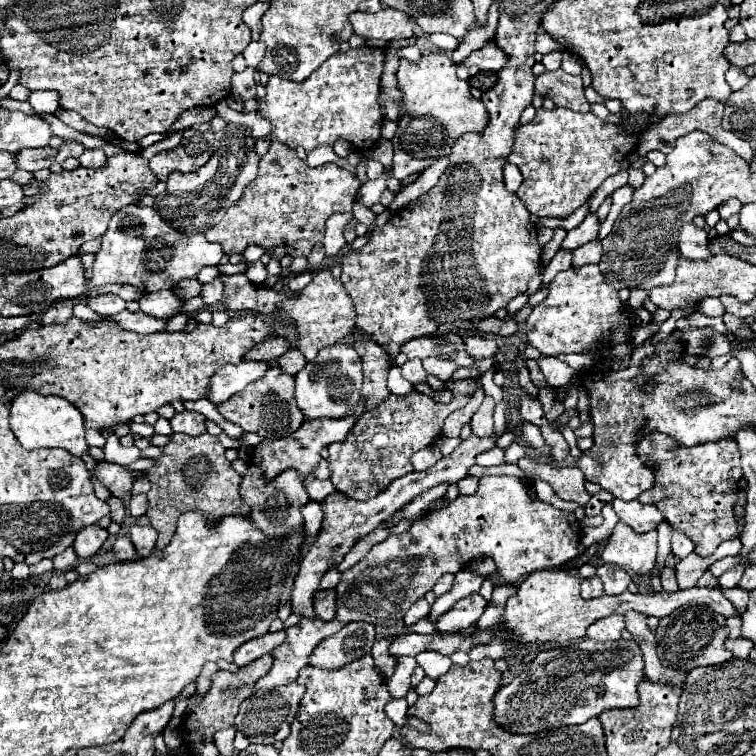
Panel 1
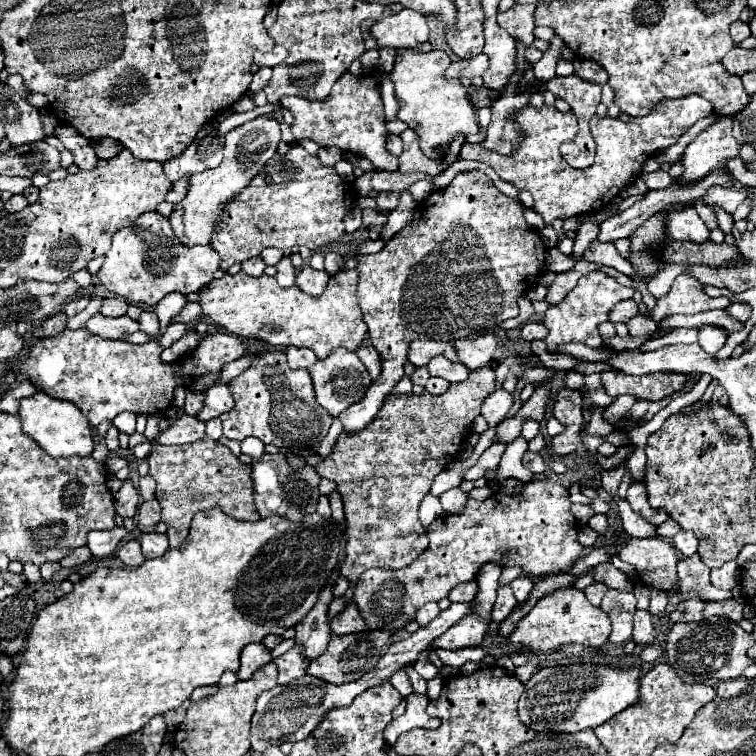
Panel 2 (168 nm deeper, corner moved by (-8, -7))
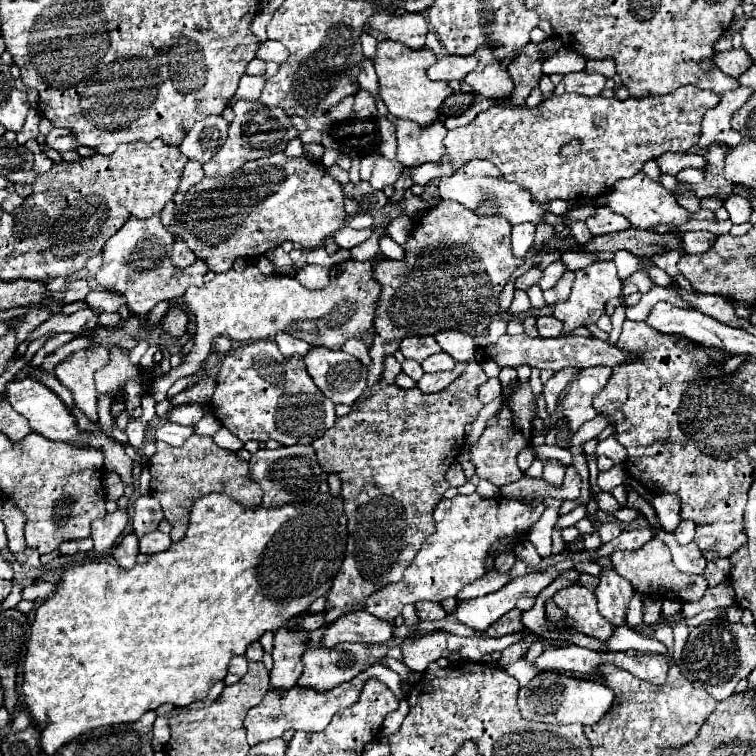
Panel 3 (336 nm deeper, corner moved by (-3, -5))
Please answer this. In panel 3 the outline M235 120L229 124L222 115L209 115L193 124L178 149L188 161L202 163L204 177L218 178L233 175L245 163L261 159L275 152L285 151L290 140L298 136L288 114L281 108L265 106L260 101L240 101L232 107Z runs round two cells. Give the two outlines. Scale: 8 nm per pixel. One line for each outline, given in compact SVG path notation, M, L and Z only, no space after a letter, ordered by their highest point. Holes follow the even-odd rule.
M240 101L232 107L235 120L228 128L225 143L212 160L202 163L204 177L218 178L224 175L233 175L244 167L245 163L261 159L263 156L275 152L285 151L290 140L298 136L298 130L292 126L288 114L281 108L265 106L260 101Z
M209 115L193 124L178 149L188 161L205 163L225 143L230 124L222 115Z

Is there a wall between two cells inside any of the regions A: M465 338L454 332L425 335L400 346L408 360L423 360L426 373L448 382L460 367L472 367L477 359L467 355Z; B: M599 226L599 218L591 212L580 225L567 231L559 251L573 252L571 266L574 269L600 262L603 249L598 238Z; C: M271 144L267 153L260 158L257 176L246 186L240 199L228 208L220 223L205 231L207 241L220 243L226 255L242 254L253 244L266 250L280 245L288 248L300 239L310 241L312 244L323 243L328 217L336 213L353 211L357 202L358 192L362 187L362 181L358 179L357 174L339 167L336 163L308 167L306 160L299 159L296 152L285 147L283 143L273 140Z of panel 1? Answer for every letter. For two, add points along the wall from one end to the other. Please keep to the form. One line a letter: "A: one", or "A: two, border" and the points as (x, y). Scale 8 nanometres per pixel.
A: two, border (422, 359), (430, 355), (438, 356), (452, 360), (457, 367)
B: two, border (597, 238), (586, 242), (572, 251)
C: one

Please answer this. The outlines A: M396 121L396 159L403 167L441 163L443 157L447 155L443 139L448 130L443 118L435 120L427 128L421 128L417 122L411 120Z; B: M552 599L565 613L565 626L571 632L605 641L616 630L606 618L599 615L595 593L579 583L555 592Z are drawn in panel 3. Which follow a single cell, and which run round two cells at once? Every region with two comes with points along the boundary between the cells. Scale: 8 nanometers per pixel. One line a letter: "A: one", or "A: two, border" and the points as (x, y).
A: one
B: one

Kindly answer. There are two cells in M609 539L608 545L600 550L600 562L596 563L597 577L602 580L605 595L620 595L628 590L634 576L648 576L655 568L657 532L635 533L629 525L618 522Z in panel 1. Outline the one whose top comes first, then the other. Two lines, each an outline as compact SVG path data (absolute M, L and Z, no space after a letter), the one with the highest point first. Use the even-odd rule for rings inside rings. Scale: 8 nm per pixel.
M618 522L609 539L608 545L600 550L600 563L621 567L621 569L630 572L634 576L650 575L653 568L655 568L655 559L657 557L656 530L641 534L635 533L629 525Z
M596 563L597 577L602 580L605 595L620 595L628 590L633 582L634 575L624 571L621 567L609 564Z

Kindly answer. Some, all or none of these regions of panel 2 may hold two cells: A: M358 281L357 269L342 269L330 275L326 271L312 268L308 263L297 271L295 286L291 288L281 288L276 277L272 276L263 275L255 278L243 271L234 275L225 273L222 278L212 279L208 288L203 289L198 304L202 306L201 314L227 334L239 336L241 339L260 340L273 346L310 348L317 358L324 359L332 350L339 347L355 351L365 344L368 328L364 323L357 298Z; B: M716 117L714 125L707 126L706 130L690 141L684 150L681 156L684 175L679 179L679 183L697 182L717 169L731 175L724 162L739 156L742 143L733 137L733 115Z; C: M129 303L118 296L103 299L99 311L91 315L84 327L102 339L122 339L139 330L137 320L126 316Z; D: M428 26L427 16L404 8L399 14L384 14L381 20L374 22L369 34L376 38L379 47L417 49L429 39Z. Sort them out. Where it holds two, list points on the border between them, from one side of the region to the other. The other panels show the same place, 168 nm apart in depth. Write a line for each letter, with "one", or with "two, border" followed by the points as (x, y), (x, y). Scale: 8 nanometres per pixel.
A: two, border (331, 275), (327, 279), (320, 295), (305, 293), (295, 284)
B: one
C: two, border (98, 311), (108, 316), (124, 315)
D: one

